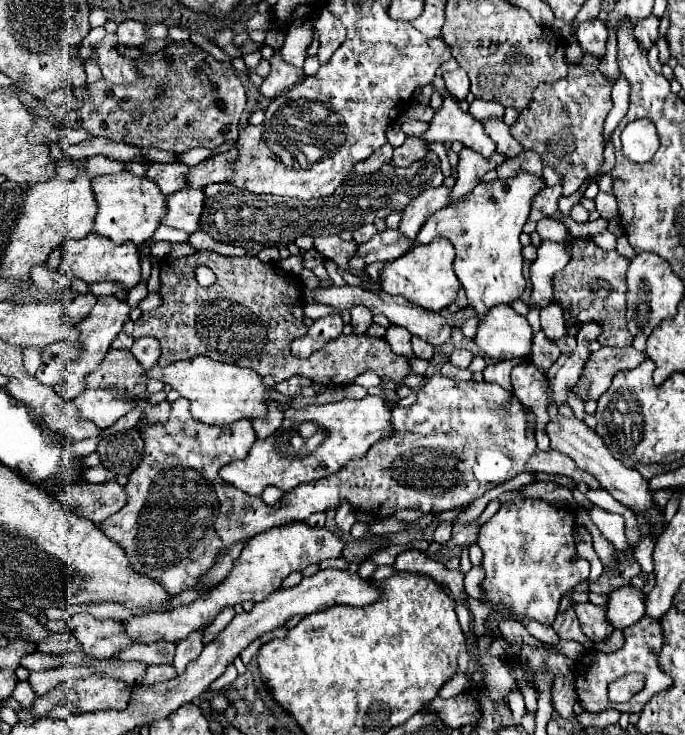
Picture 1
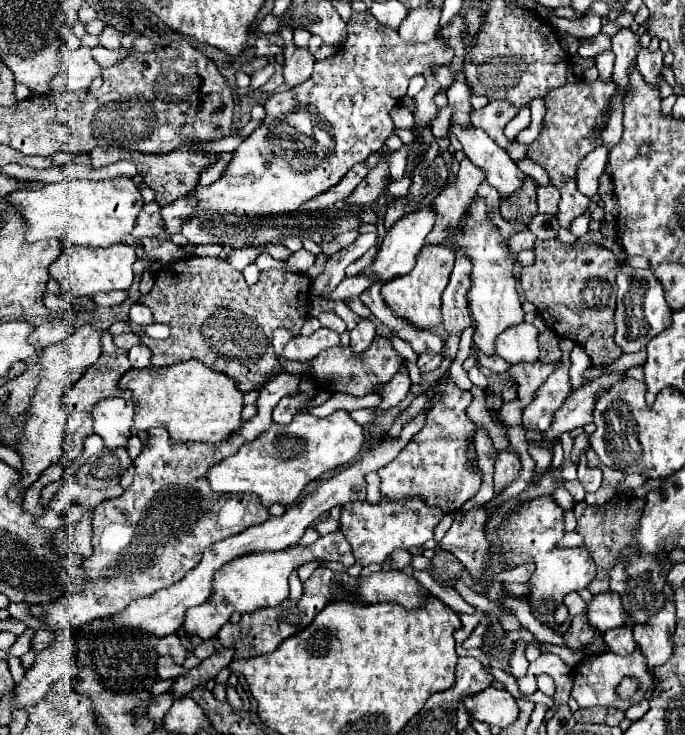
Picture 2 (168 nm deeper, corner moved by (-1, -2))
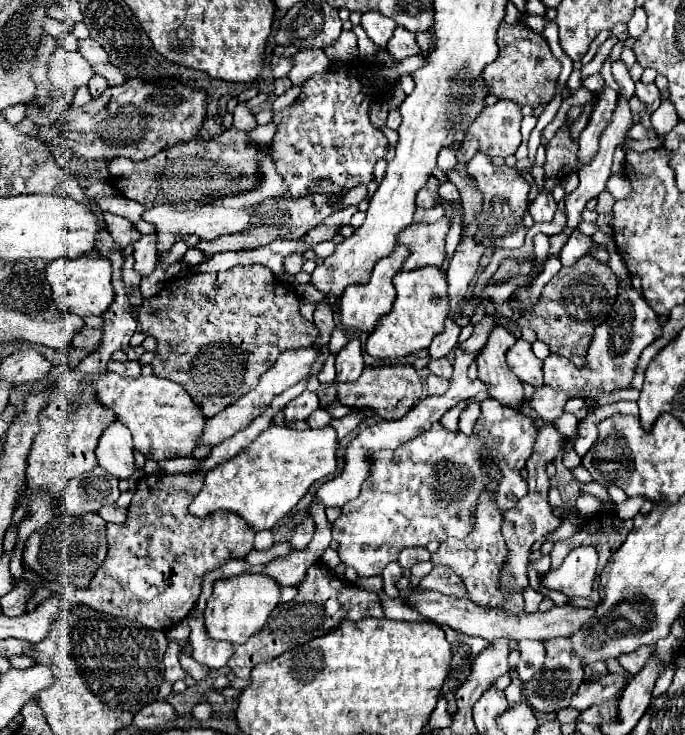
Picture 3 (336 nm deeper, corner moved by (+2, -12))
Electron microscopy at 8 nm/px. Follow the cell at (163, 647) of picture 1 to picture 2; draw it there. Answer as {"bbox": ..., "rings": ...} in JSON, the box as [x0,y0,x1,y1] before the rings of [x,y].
{"bbox":[156,634,186,664],"rings":[[[170,634],[166,638],[162,638],[158,642],[158,648],[156,648],[158,656],[172,656],[172,660],[176,660],[176,664],[184,664],[184,658],[186,658],[186,650],[184,646],[180,644],[180,638],[178,634]]]}

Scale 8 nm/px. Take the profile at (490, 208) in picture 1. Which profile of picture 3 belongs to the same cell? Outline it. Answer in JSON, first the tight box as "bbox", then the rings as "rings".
{"bbox":[477,326,523,410],"rings":[[[495,326],[489,336],[487,346],[477,356],[479,380],[491,384],[489,398],[495,398],[499,404],[507,408],[519,410],[523,406],[523,386],[521,380],[513,376],[507,366],[505,352],[515,344],[515,336],[511,336],[503,326]]]}

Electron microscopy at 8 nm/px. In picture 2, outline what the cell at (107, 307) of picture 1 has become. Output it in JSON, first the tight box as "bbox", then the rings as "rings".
{"bbox":[20,324,102,488],"rings":[[[84,324],[76,328],[64,342],[52,344],[42,350],[40,362],[44,366],[42,378],[38,382],[38,390],[32,398],[32,404],[28,408],[30,418],[26,420],[22,442],[20,442],[20,456],[22,456],[22,488],[28,488],[32,482],[40,478],[40,474],[54,462],[58,462],[62,454],[62,442],[64,442],[64,428],[66,428],[66,404],[64,394],[66,390],[90,368],[102,354],[102,328],[94,324]]]}

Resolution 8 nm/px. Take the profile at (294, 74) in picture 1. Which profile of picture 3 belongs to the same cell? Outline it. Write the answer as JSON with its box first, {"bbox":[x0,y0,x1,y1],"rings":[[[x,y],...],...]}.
{"bbox":[289,48,331,86],"rings":[[[307,48],[293,56],[293,70],[289,72],[289,78],[295,86],[305,84],[313,74],[327,72],[331,66],[331,60],[325,56],[321,48]]]}

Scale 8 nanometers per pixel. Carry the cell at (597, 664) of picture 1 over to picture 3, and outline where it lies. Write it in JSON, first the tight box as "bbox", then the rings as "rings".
{"bbox":[571,674,625,710],"rings":[[[607,674],[601,680],[595,682],[583,682],[579,686],[579,692],[575,692],[575,696],[571,698],[571,706],[585,710],[593,704],[599,702],[607,702],[607,700],[619,700],[617,694],[619,690],[625,686],[625,678],[623,674]]]}

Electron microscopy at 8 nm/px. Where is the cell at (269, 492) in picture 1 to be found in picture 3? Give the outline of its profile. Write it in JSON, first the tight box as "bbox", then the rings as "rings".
{"bbox":[253,530,273,550],"rings":[[[267,530],[267,532],[257,532],[255,534],[255,542],[253,542],[253,548],[255,550],[269,550],[273,546],[273,532]]]}

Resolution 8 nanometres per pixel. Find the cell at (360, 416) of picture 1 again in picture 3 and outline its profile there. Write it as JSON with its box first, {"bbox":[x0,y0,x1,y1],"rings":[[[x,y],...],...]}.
{"bbox":[189,424,339,532],"rings":[[[271,424],[247,448],[243,448],[239,454],[235,454],[233,458],[215,466],[213,470],[209,470],[205,474],[203,490],[189,504],[189,512],[197,518],[207,518],[215,510],[225,510],[225,512],[233,512],[239,518],[243,518],[245,524],[249,528],[253,528],[255,532],[269,530],[307,494],[307,490],[313,482],[335,472],[335,468],[337,468],[337,456],[335,456],[337,446],[339,446],[337,434],[331,426],[319,428],[319,430],[295,430],[295,428]]]}

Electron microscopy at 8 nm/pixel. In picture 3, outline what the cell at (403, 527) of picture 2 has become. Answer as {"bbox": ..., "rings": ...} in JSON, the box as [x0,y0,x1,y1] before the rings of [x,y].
{"bbox":[333,398,537,576],"rings":[[[487,398],[481,402],[481,416],[471,436],[433,424],[427,432],[395,450],[369,450],[371,470],[361,494],[357,500],[349,500],[341,518],[333,522],[339,558],[355,568],[359,576],[377,576],[407,546],[427,546],[431,540],[445,542],[447,538],[463,540],[473,528],[477,498],[491,482],[489,474],[483,472],[483,462],[491,460],[499,466],[501,480],[493,490],[493,498],[497,508],[505,512],[527,494],[527,482],[519,472],[531,456],[535,438],[537,428],[531,418]]]}

